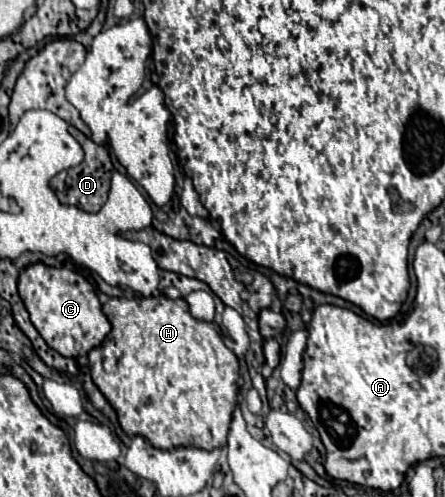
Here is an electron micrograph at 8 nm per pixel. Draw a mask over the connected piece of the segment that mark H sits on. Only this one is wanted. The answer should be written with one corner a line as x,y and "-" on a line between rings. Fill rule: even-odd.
110,297
104,315
112,323
108,337
88,353
94,383
118,413
118,421
128,437
142,435
156,449
196,445
198,449
218,449
226,445
232,413
238,399
238,357
224,345
214,323
194,319
184,299

